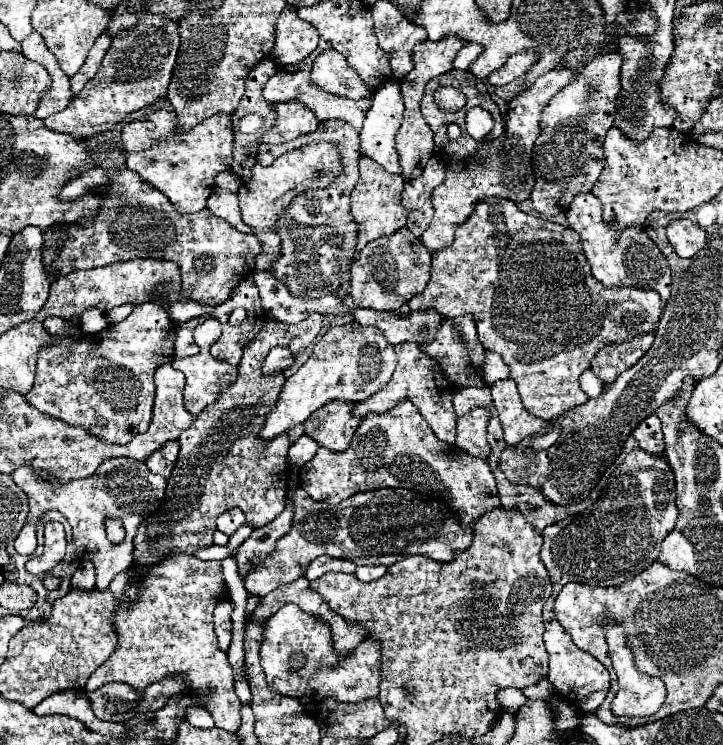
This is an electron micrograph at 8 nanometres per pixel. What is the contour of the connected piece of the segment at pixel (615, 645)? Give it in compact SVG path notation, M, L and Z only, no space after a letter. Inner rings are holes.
M610 621L605 624L605 636L607 636L607 644L609 644L609 658L613 660L613 668L619 676L619 692L611 704L611 710L615 716L627 716L627 718L635 718L635 716L649 716L655 714L663 702L665 702L665 684L661 682L661 678L649 676L645 672L641 672L635 666L633 660L633 650L627 644L627 633L615 622Z

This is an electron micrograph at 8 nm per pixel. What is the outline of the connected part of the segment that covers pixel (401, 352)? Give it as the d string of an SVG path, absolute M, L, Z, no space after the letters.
M415 342L397 344L395 354L399 358L399 364L393 374L393 380L383 390L373 394L371 398L367 398L363 402L355 402L353 414L363 420L367 414L389 412L391 406L397 406L397 402L409 398L419 408L423 418L429 422L435 436L447 444L453 444L457 438L457 434L455 434L457 432L457 414L453 412L453 390L455 390L453 382L449 382L445 378L441 364L435 358L429 358L425 352L421 352L421 348Z

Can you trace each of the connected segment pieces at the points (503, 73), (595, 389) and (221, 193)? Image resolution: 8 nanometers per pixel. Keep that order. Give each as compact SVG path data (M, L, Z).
M517 52L517 54L513 54L507 62L505 62L505 66L497 72L493 72L487 80L489 80L489 84L493 84L493 86L505 86L505 84L509 84L509 82L513 82L515 78L519 78L519 76L523 76L525 72L529 72L529 68L531 68L531 64L535 64L539 60L539 56L537 56L537 52Z
M585 370L585 374L581 374L581 390L589 396L589 398L595 398L597 394L601 394L603 390L603 382L591 372L591 370Z
M215 188L213 194L211 194L209 200L207 200L207 208L209 208L215 216L227 220L233 228L237 228L237 230L241 230L241 232L245 232L245 234L251 234L251 228L245 226L243 220L241 220L241 216L239 216L239 206L237 206L237 202L235 202L235 194L231 194L229 190L217 190L217 188Z

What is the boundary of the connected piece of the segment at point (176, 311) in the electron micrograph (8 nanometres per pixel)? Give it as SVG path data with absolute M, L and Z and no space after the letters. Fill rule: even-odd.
M189 300L189 302L173 302L167 312L169 312L169 318L175 324L183 324L183 322L187 322L191 318L197 318L197 316L209 312L209 306L201 306L201 304L193 302L193 300Z

